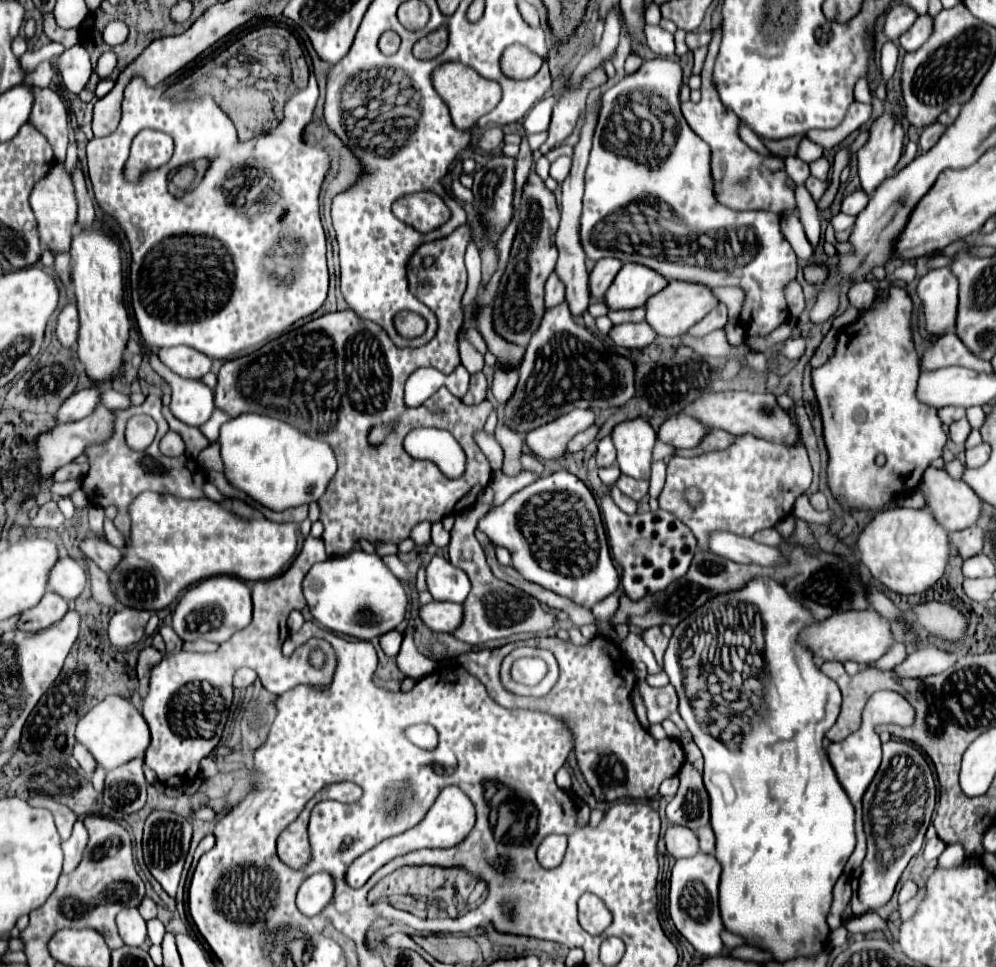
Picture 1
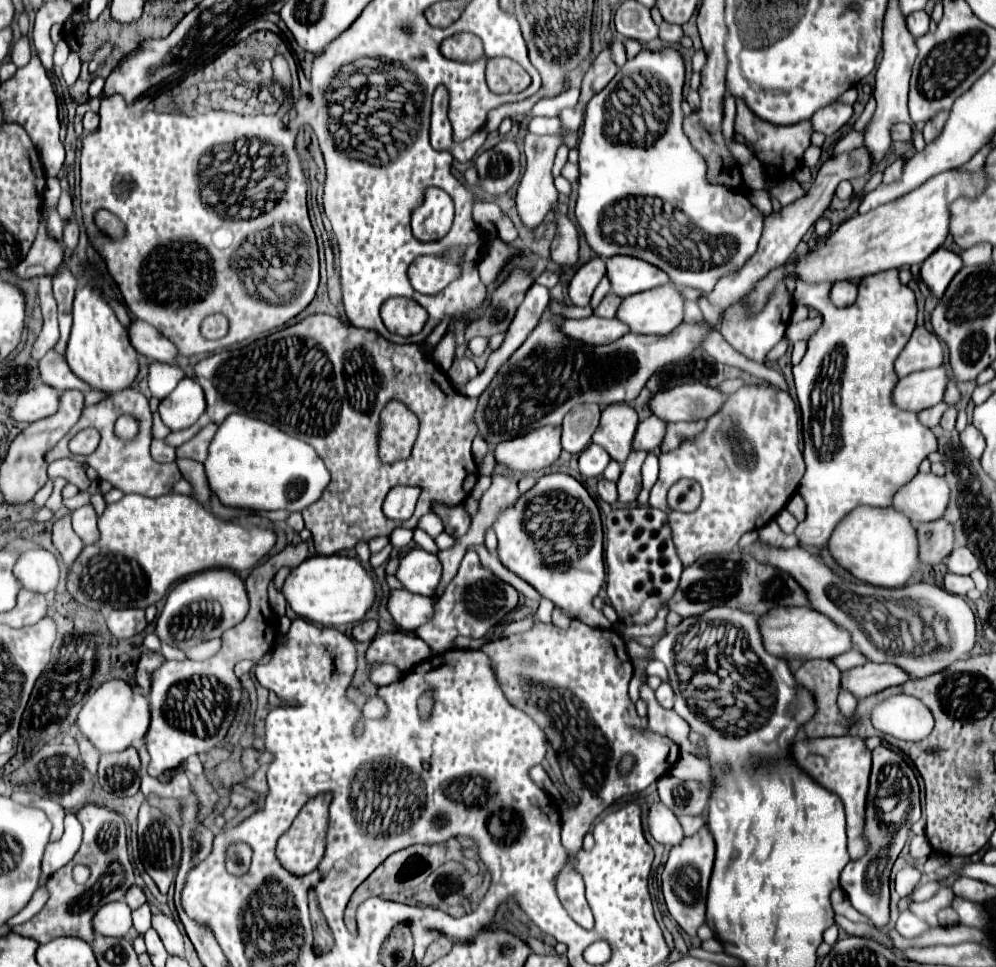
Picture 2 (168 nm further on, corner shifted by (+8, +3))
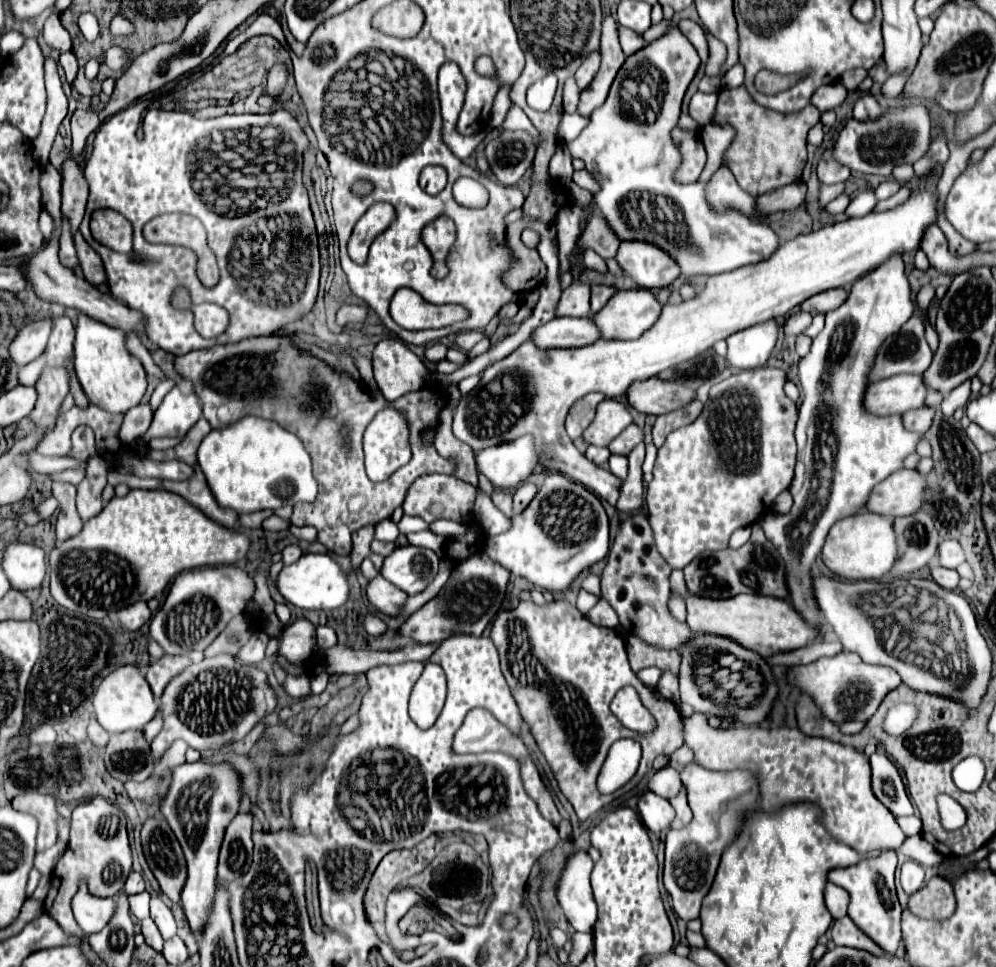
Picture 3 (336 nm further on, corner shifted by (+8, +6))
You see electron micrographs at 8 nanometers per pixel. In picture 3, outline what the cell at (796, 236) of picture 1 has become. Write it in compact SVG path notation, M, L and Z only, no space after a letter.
M736 64L734 68L730 68L730 72L724 76L722 80L722 88L730 90L730 88L738 88L744 82L744 68L740 64Z

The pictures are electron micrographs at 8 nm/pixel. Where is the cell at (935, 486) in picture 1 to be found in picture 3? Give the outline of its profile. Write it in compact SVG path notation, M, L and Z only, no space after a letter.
M902 468L874 488L866 508L892 518L916 514L922 508L926 486L928 480L918 470Z

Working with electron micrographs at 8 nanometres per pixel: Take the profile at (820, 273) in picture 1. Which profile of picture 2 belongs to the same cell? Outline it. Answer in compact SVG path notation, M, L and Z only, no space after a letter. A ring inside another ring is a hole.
M890 269L884 273L864 277L858 285L856 305L846 309L838 309L830 303L831 283L808 284L802 279L796 279L795 282L795 303L814 308L824 317L820 331L808 341L808 351L804 359L798 365L794 365L798 405L802 411L806 463L806 473L798 487L798 493L806 503L806 519L798 523L794 535L798 537L798 545L810 545L820 549L828 543L836 523L858 505L888 507L896 489L906 485L918 473L918 465L928 457L928 453L936 451L938 445L934 433L928 427L924 427L914 413L898 409L890 399L892 389L898 381L894 373L894 359L898 357L898 353L902 351L916 327L916 297L908 285L900 283L898 271ZM830 381L840 381L838 407L830 407ZM828 433L836 435L834 445L828 443Z

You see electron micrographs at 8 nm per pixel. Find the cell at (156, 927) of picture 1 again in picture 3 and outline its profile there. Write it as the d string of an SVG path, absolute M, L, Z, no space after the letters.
M144 890L142 894L136 894L136 896L128 896L128 902L130 902L130 912L138 918L138 920L144 920L148 916L148 902L150 902L150 894Z

